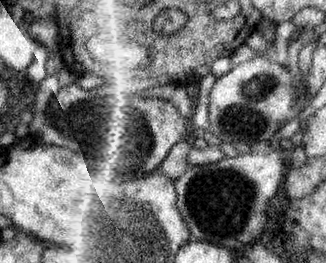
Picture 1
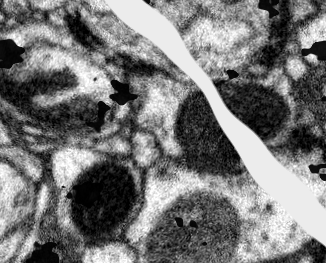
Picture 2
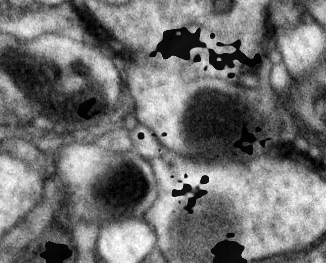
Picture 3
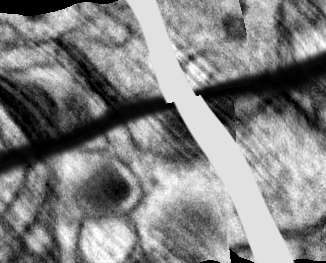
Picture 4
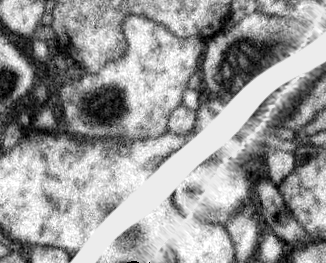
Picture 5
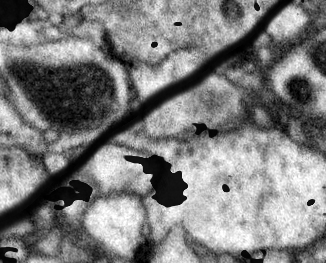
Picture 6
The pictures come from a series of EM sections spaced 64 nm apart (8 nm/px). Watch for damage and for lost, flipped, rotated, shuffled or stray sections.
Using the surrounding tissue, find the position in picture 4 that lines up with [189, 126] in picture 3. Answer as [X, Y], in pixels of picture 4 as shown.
[167, 125]

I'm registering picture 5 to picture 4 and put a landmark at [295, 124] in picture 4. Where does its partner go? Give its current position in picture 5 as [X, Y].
[23, 156]

